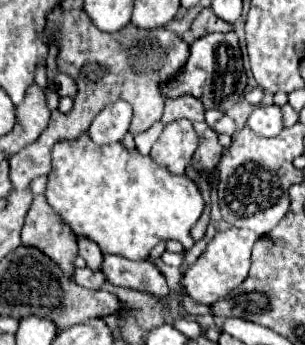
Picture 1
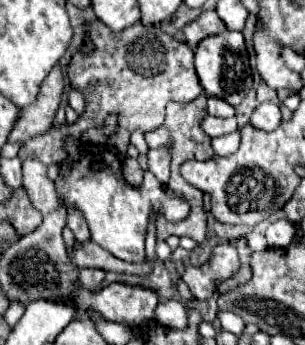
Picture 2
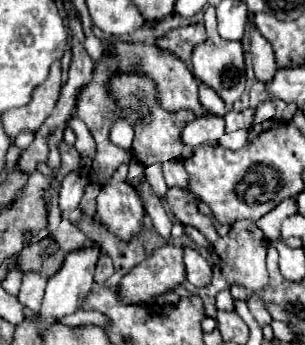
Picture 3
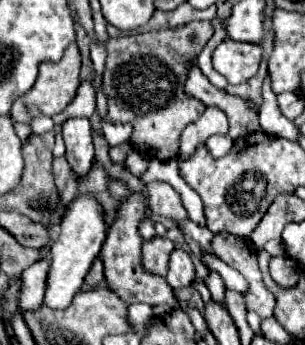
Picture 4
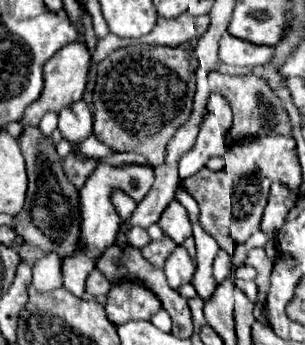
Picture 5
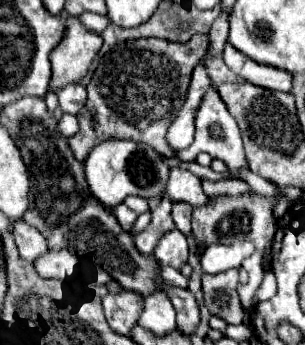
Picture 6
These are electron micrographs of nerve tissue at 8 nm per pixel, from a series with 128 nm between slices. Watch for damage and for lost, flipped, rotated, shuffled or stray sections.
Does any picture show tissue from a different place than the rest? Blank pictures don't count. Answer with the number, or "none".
none

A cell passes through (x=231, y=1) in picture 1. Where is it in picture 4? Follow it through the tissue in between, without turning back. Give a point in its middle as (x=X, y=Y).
(x=246, y=24)

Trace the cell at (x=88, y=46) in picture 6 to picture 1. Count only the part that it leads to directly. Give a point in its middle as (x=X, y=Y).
(x=32, y=118)

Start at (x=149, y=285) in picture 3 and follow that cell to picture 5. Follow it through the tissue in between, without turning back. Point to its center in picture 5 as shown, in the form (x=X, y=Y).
(x=156, y=252)

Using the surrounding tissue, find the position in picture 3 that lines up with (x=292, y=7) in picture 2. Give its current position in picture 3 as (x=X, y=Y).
(x=282, y=13)

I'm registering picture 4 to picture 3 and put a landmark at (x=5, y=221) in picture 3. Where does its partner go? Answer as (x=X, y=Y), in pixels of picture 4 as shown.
(x=15, y=215)

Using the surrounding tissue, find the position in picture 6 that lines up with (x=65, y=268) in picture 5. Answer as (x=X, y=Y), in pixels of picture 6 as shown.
(x=64, y=257)

